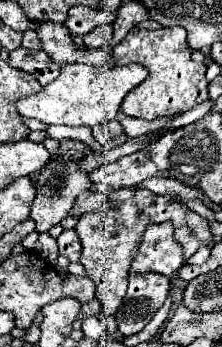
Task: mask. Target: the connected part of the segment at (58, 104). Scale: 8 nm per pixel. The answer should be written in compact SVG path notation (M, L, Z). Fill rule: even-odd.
M66 64L60 68L60 76L46 84L40 92L20 98L16 108L26 118L36 118L44 124L68 124L68 126L88 126L94 128L96 124L108 122L116 118L120 112L120 104L124 96L136 88L148 76L142 64L126 64L114 66L110 70L86 66L86 64Z

